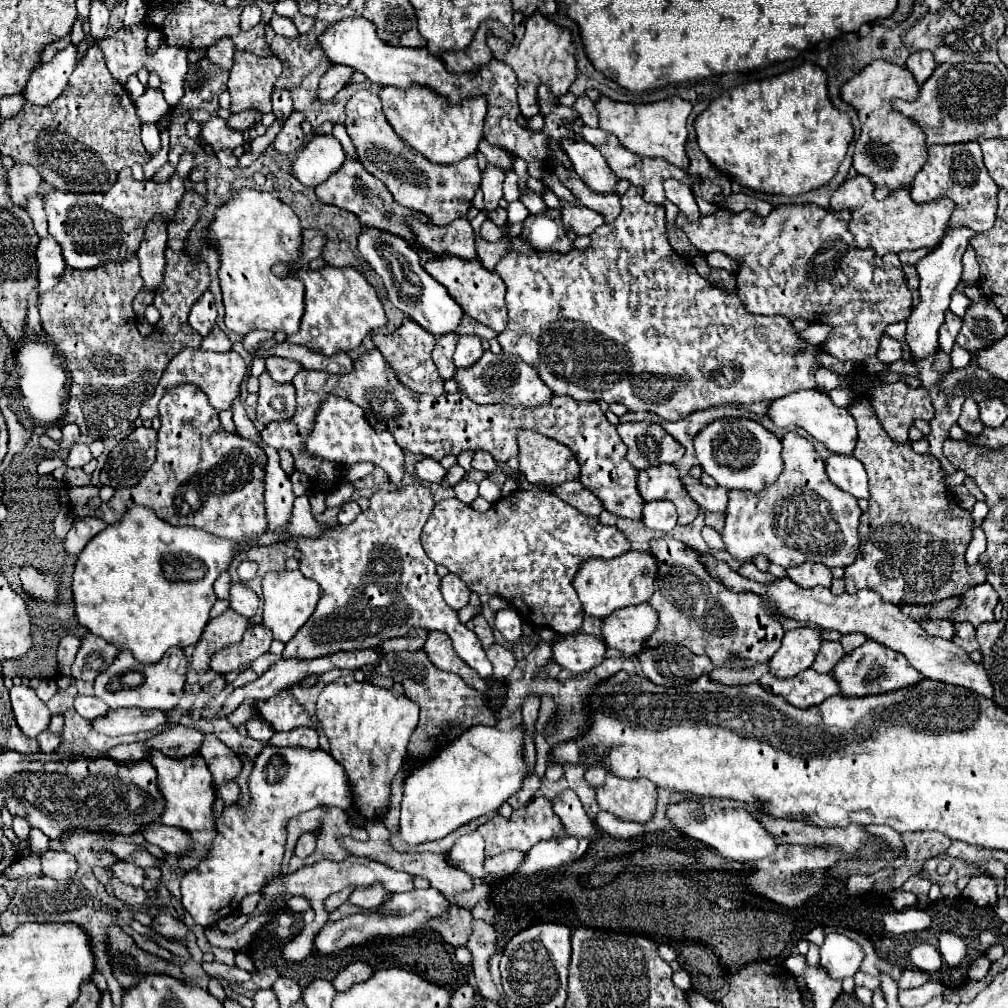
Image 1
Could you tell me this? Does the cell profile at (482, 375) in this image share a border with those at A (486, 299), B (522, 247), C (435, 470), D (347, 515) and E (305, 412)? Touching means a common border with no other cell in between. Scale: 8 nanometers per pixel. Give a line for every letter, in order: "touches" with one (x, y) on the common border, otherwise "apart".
A: apart
B: touches (531, 367)
C: apart
D: apart
E: touches (504, 403)

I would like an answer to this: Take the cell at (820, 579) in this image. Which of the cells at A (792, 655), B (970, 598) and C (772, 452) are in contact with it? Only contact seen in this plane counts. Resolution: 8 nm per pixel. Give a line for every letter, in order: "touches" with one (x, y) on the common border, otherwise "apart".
A: apart
B: apart
C: apart

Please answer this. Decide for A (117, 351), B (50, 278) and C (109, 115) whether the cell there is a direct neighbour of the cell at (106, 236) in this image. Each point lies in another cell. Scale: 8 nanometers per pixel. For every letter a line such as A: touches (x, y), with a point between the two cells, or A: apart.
A: touches (100, 265)
B: touches (60, 249)
C: touches (89, 192)

